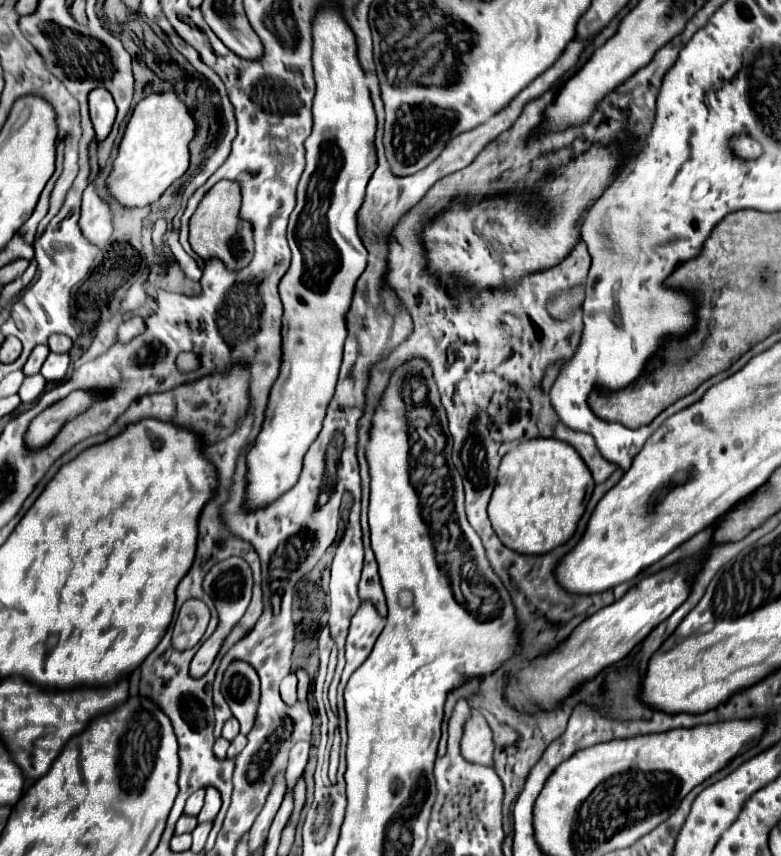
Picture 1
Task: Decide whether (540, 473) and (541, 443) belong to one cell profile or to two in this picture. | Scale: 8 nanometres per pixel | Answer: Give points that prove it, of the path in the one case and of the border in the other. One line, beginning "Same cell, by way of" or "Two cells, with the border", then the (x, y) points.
Same cell, by way of (548, 456)

